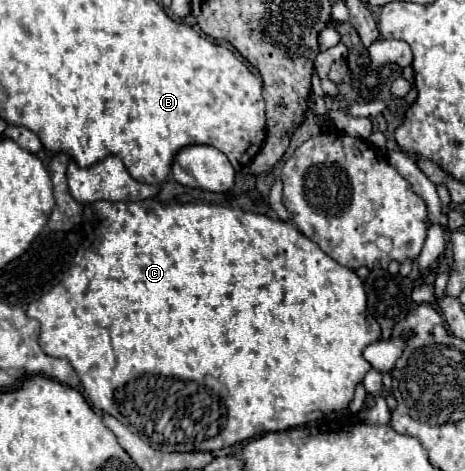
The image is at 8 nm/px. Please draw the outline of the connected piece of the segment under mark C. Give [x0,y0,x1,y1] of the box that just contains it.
[26,199,380,453]

